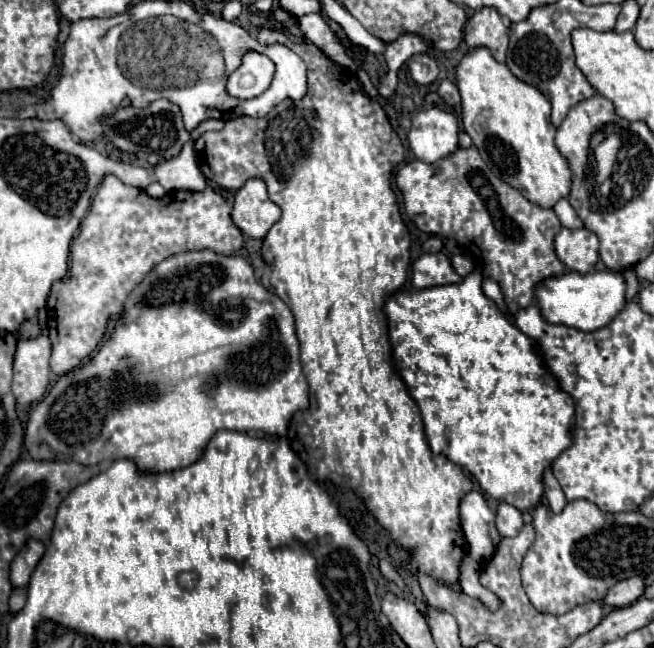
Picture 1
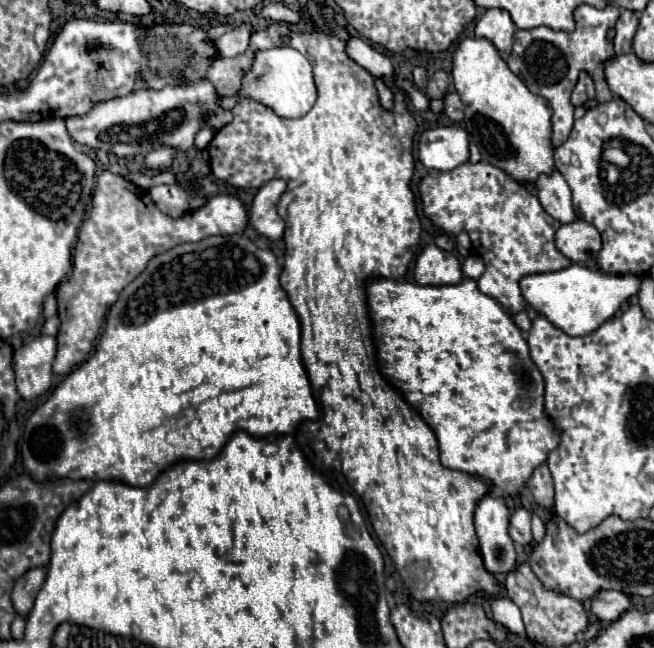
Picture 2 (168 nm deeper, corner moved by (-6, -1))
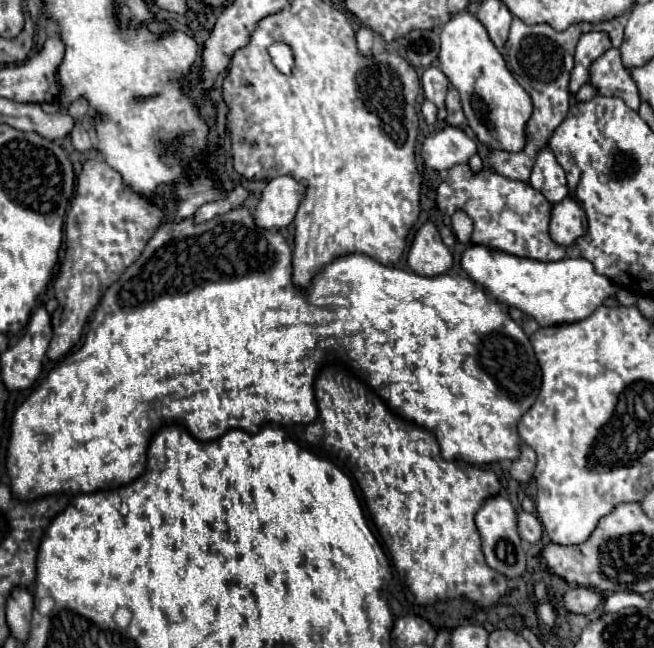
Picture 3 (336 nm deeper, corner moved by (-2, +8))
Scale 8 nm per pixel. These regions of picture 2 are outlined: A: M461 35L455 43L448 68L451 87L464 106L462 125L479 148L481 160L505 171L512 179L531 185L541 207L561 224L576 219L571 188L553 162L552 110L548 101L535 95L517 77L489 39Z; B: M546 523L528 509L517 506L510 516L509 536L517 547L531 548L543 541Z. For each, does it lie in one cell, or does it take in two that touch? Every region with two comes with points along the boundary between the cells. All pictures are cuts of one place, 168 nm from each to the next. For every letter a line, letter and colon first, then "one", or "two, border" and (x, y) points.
A: two, border (554, 170), (549, 173), (542, 173), (532, 185)
B: two, border (531, 513), (530, 530), (534, 543)

